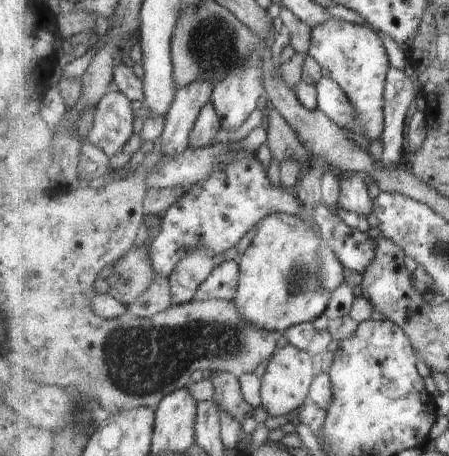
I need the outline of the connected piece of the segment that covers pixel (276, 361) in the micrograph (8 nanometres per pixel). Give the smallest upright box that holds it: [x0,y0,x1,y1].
[263,343,314,416]

